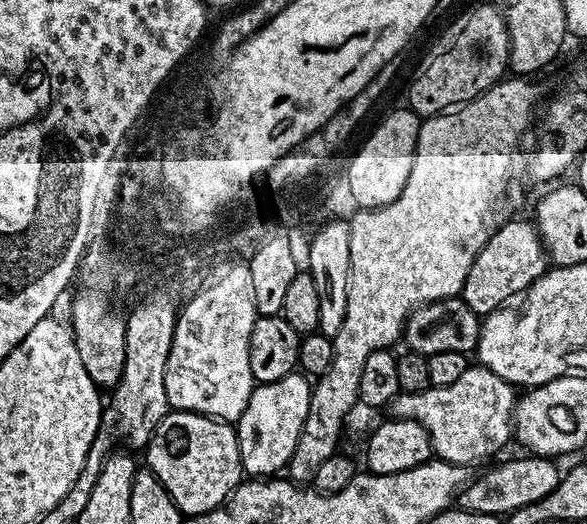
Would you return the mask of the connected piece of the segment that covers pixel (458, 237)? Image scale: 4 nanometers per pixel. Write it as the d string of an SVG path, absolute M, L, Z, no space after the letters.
M503 78L498 83L491 86L486 92L482 92L475 100L469 104L461 105L448 112L439 112L437 116L431 116L421 121L418 129L418 141L414 151L414 161L412 170L408 174L408 182L404 190L400 190L400 198L388 202L383 208L364 208L355 211L354 217L349 217L350 237L348 238L348 250L350 251L350 285L348 286L348 310L344 314L344 326L332 338L334 341L334 357L332 366L323 376L317 377L310 394L310 413L304 422L304 430L300 430L300 438L296 450L292 454L288 465L289 479L295 484L303 486L309 485L316 478L316 470L328 458L332 458L339 451L338 439L342 436L342 427L346 424L346 415L358 404L358 391L360 390L360 373L364 371L364 362L368 354L372 354L381 348L389 349L390 344L394 344L403 339L406 320L423 304L431 304L437 300L449 300L457 297L464 286L464 278L468 278L468 270L476 258L476 254L481 250L492 233L498 229L499 224L503 223L507 215L506 203L510 200L510 195L514 192L514 187L518 184L518 179L528 172L528 156L522 153L522 135L530 128L530 111L538 104L538 88L526 78Z

